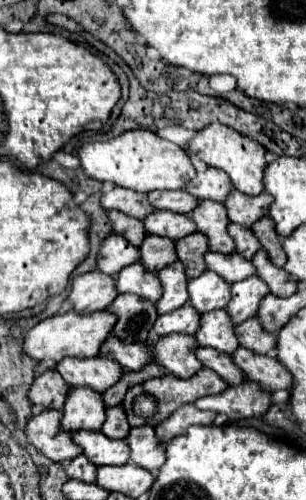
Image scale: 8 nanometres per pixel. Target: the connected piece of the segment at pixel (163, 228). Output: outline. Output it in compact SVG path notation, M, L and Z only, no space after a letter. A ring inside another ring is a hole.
M154 211L148 215L148 219L142 219L142 223L146 233L168 237L172 241L182 239L184 235L196 231L196 225L192 223L192 219L170 211Z

